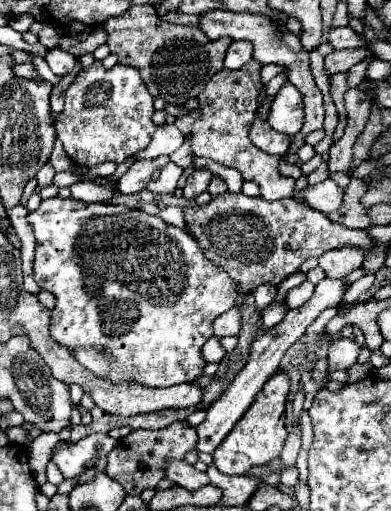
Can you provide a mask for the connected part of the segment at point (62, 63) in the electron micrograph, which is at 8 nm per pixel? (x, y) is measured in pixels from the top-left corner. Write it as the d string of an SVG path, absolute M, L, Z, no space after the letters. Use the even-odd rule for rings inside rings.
M51 49L49 53L47 53L47 57L45 57L45 61L49 63L49 67L51 67L51 71L55 73L55 75L59 75L59 77L63 77L63 75L67 75L67 73L71 73L73 71L73 67L75 67L75 57L71 55L71 53L67 53L67 51L61 51L61 49Z

